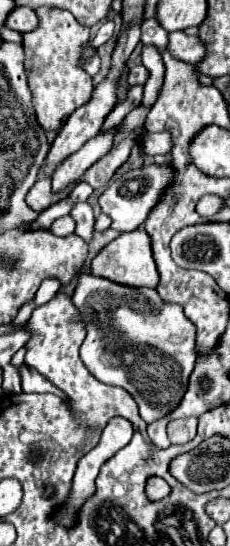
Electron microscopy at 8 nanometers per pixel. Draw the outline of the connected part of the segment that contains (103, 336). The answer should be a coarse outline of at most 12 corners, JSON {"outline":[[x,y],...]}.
{"outline":[[79,274],[83,362],[141,418],[187,392],[195,326],[153,288]]}

